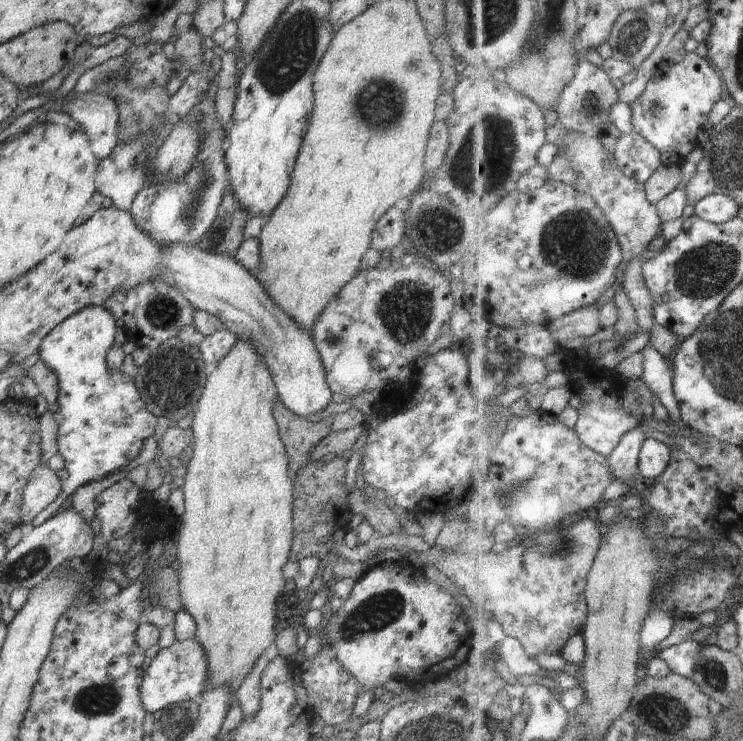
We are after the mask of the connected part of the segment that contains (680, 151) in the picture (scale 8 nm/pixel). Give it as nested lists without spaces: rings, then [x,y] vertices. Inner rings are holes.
[[[696,52],[687,53],[681,63],[659,61],[655,70],[646,92],[632,104],[635,132],[642,133],[660,149],[664,165],[683,166],[691,152],[702,146],[698,140],[700,128],[710,120],[722,96],[727,96],[726,84],[712,61]]]

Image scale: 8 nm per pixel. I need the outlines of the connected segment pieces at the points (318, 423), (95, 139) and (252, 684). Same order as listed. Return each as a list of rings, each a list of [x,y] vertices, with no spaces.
[[[279,398],[273,400],[273,415],[289,458],[289,466],[297,470],[310,462],[310,449],[332,432],[331,418],[298,416],[288,410]]]
[[[105,92],[80,93],[66,104],[65,112],[82,125],[95,155],[104,160],[118,144],[119,110]]]
[[[264,653],[258,662],[254,665],[251,673],[246,680],[244,680],[241,687],[237,690],[237,702],[242,708],[243,720],[253,717],[255,712],[260,708],[261,692],[259,689],[260,679],[268,664],[266,660],[266,653]]]

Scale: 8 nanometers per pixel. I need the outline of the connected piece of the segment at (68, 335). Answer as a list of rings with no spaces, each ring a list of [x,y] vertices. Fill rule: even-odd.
[[[102,305],[81,308],[69,316],[62,324],[56,325],[40,343],[40,360],[44,361],[58,379],[58,410],[54,413],[57,424],[57,447],[66,461],[68,478],[61,481],[62,492],[57,499],[35,516],[31,524],[22,524],[21,531],[28,534],[45,520],[56,515],[68,504],[71,494],[83,484],[103,479],[105,476],[128,466],[140,453],[145,440],[154,435],[157,416],[144,404],[140,392],[131,377],[122,371],[111,371],[107,365],[107,352],[114,345],[116,319]]]

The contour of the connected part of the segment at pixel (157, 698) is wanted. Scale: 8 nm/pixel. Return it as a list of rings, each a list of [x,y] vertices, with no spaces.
[[[174,641],[173,644],[154,656],[150,665],[145,667],[141,682],[140,698],[144,710],[154,714],[171,703],[197,700],[207,683],[207,658],[204,649],[195,641]]]

